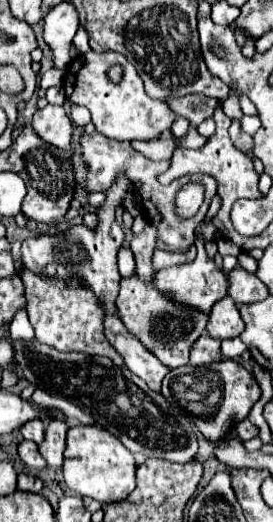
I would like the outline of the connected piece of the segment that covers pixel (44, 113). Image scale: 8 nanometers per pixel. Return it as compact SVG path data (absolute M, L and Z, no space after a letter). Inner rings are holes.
M46 105L44 109L36 111L32 117L32 129L46 143L58 149L70 149L72 121L62 105Z

